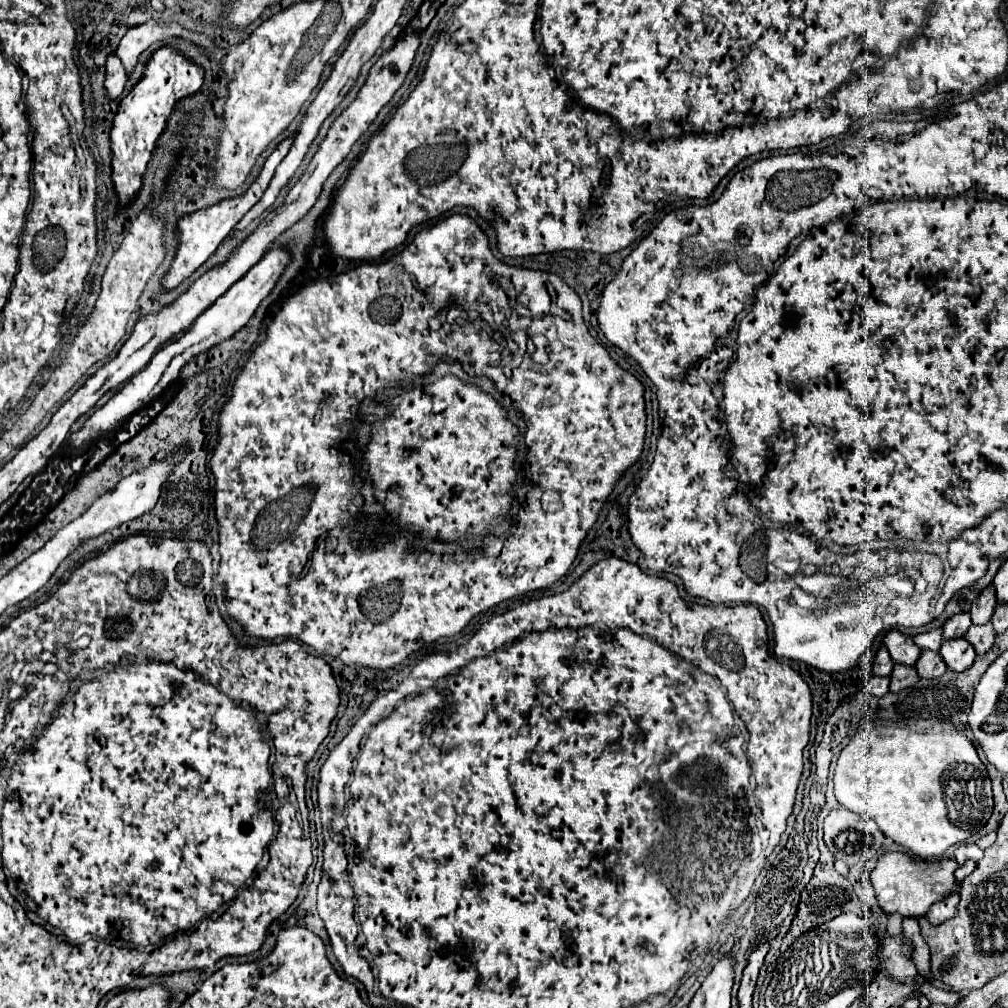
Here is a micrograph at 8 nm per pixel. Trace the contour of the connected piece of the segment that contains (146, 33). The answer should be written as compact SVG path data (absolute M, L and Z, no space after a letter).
M145 22L137 28L129 28L127 34L121 38L119 46L117 46L117 58L121 60L121 64L125 66L125 72L127 76L133 74L135 66L137 66L137 60L139 56L155 42L163 42L163 44L169 44L171 38L189 38L191 32L181 28L179 24L159 24L159 22Z

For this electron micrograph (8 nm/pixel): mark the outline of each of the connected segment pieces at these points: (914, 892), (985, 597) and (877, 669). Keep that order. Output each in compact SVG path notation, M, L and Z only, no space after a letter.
M887 852L883 854L875 868L871 870L871 886L875 890L877 902L885 914L901 914L901 916L925 916L933 902L943 900L953 890L957 890L955 870L959 868L957 860L941 858L941 860L921 860L909 856L905 852Z
M989 584L971 604L971 620L973 624L987 624L993 616L993 610L997 606L995 598L995 586Z
M881 646L881 648L879 648L879 652L877 652L875 656L875 660L872 665L872 672L876 676L889 676L889 674L891 674L891 670L893 670L893 660L891 660L891 656L889 656L887 648L885 648L885 646Z

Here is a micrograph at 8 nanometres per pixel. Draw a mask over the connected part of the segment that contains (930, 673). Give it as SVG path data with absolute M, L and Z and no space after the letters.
M923 650L917 664L915 664L917 672L921 678L937 678L943 676L947 670L947 664L943 662L943 658L937 652L927 652Z

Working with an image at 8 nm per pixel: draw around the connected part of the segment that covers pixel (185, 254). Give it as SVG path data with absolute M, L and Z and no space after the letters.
M293 136L287 138L287 140L283 140L283 142L275 148L275 152L267 158L267 162L265 162L265 166L263 166L259 178L249 186L249 190L247 190L243 196L233 198L233 200L221 200L221 202L217 202L215 206L209 206L209 208L205 208L205 210L187 214L187 216L183 216L183 218L177 222L177 242L179 242L179 244L177 244L175 260L171 262L169 272L167 272L167 274L163 276L163 280L161 280L161 284L163 284L165 290L177 288L185 278L189 278L189 276L217 250L217 246L227 238L227 234L233 230L233 226L257 204L257 200L261 200L263 192L265 192L267 186L269 186L269 180L271 180L275 168L277 168L279 162L287 156L287 152L289 152L289 148L291 148L291 140L293 140Z

